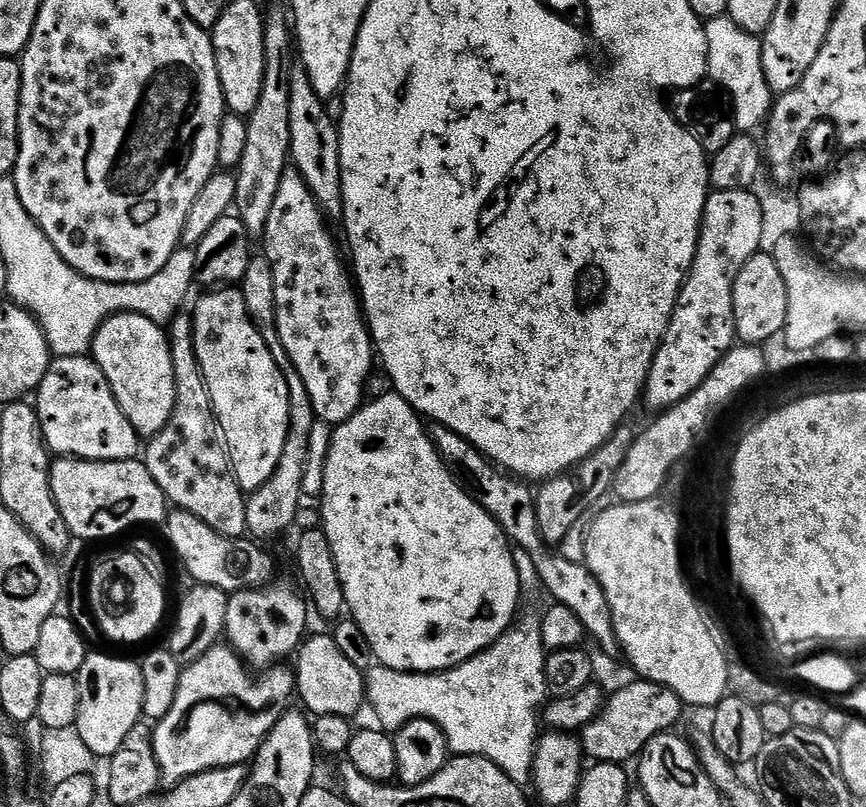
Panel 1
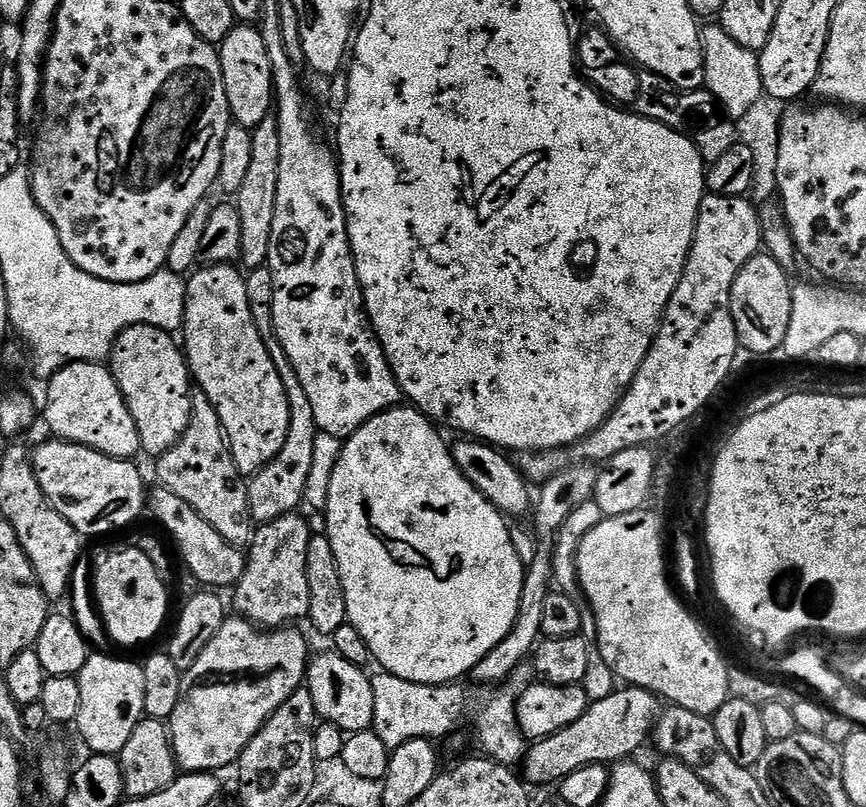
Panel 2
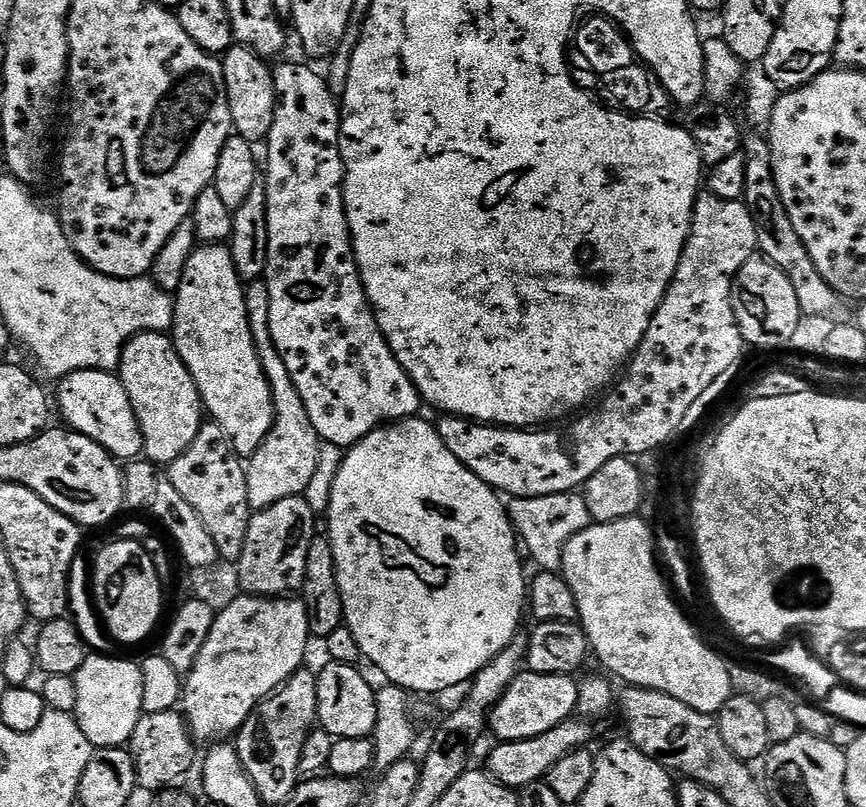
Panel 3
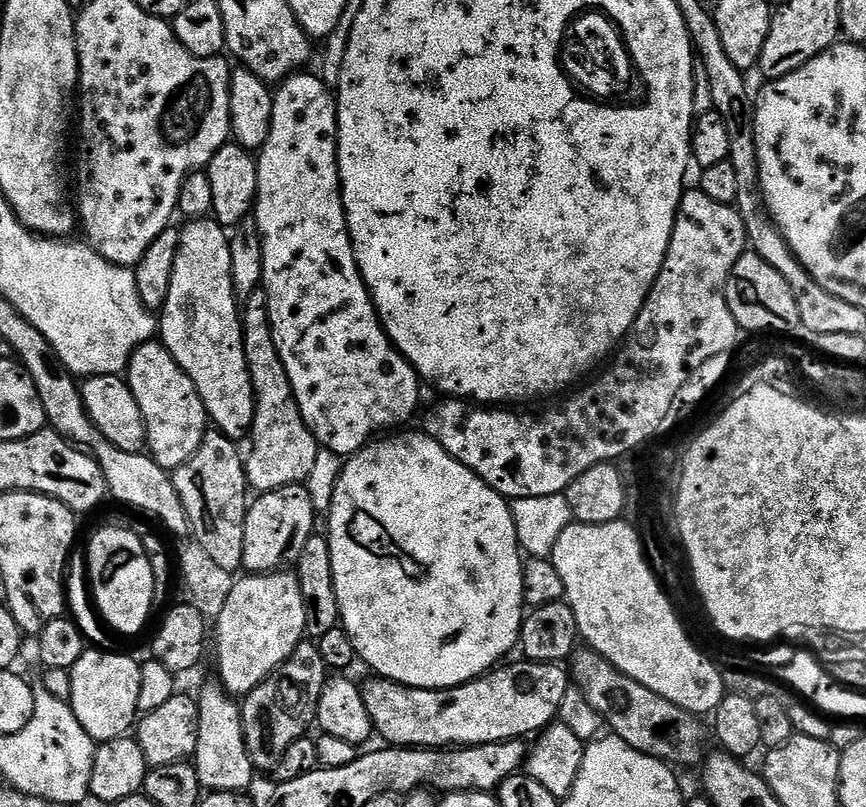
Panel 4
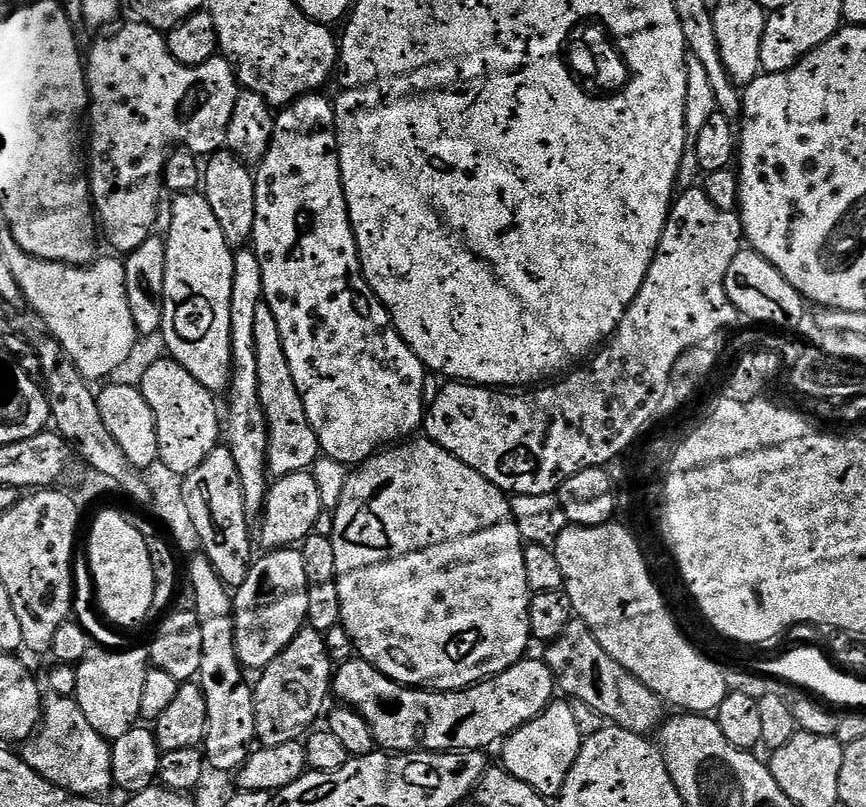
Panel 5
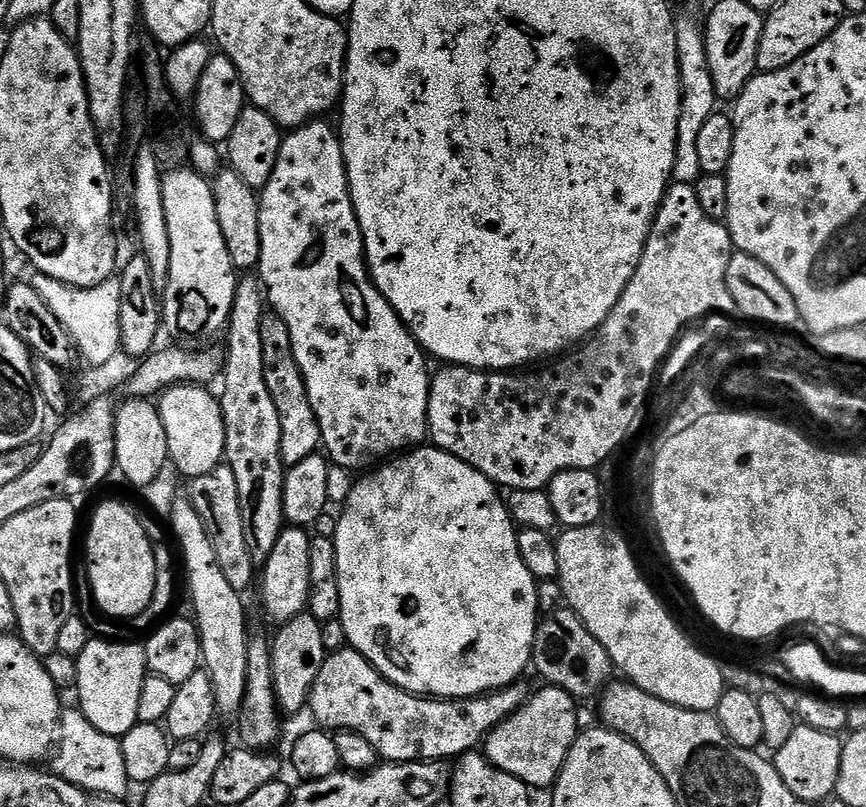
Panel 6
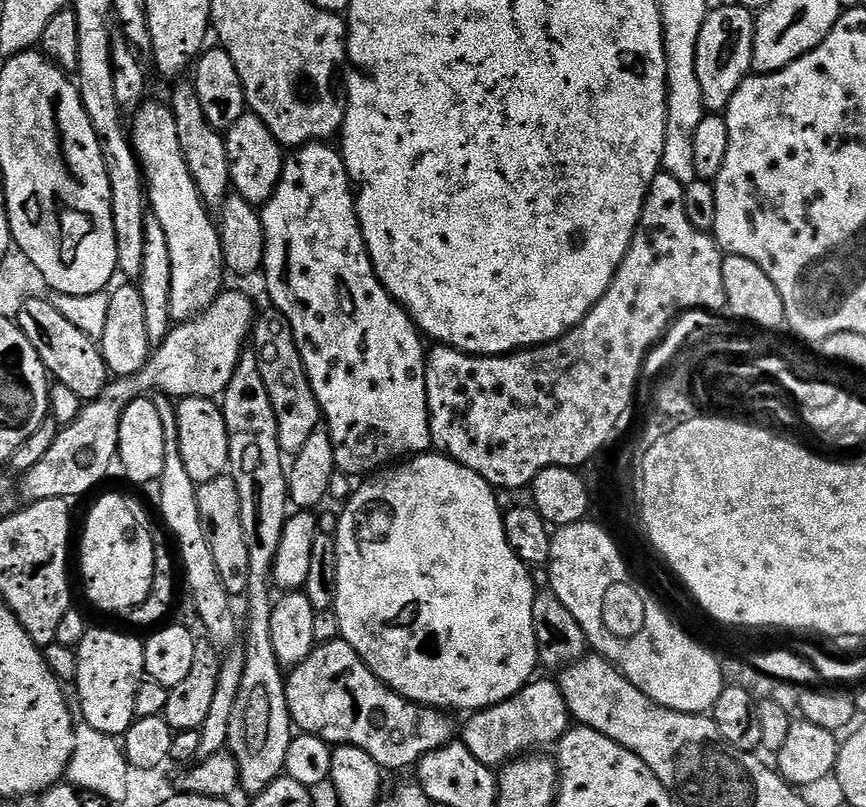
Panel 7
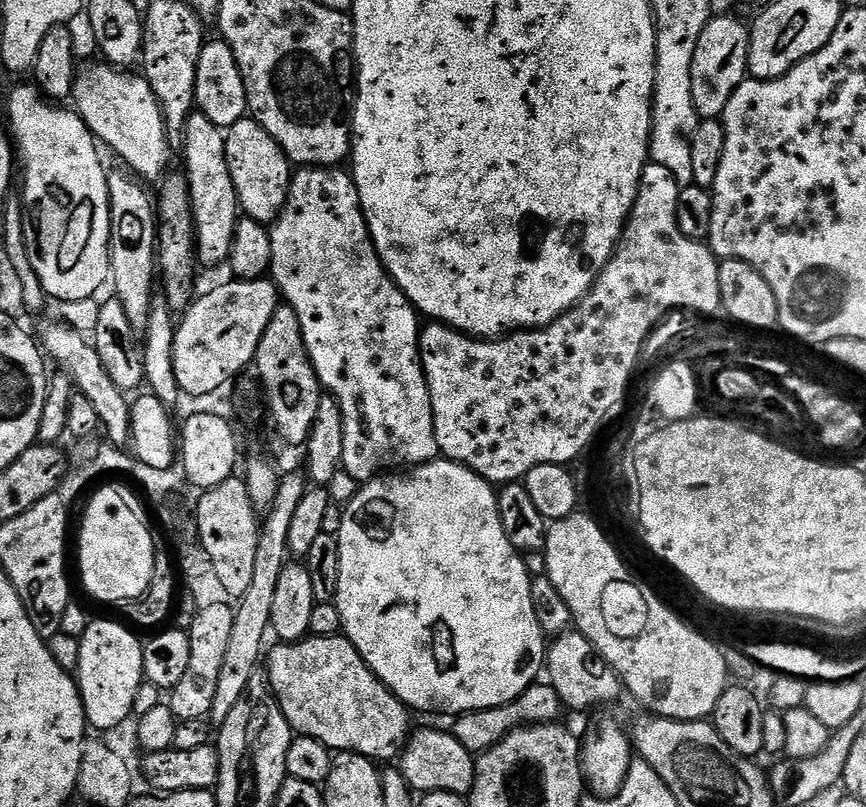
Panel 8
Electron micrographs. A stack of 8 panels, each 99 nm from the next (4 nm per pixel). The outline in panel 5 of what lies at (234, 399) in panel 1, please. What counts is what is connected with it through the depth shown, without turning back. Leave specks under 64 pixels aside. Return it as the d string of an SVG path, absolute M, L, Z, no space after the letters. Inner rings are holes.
M199 191L182 192L175 197L172 204L172 213L168 216L168 236L164 240L166 246L166 278L164 279L164 309L162 310L162 322L159 335L164 336L164 344L168 347L167 355L176 363L185 368L193 378L206 390L213 394L227 389L232 383L234 375L234 361L232 359L232 331L230 330L230 290L234 282L234 250L226 242L226 234L222 234L222 226L218 226L218 218L214 218L214 210L210 210L210 202Z

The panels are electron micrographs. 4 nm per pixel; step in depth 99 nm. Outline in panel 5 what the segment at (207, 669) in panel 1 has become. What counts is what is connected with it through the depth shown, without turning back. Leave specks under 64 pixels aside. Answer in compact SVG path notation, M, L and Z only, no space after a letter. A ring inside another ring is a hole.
M299 547L277 548L263 553L265 556L253 563L250 574L246 574L246 582L242 582L240 588L235 589L232 601L232 618L234 630L236 631L237 658L245 669L262 670L305 627L308 619L308 583L306 582L306 562L304 553Z

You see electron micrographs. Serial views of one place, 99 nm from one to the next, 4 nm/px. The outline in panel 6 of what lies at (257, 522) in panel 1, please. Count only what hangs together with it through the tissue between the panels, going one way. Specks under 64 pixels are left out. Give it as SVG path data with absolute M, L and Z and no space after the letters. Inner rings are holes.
M271 310L265 311L262 318L262 371L266 374L270 398L274 398L278 410L278 422L282 422L282 462L286 466L302 462L302 458L315 455L321 447L320 427L306 394L306 382L294 358L294 346L290 346L290 330L286 330L286 322L282 322L280 315Z

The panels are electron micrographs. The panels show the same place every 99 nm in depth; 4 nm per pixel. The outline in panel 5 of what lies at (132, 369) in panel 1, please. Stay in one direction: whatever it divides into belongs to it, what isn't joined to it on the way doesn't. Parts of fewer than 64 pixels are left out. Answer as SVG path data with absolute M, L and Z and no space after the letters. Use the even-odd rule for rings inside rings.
M163 358L164 360L156 360L144 373L140 376L138 387L142 395L146 398L146 402L150 406L150 410L154 410L154 422L158 430L158 450L160 451L160 460L174 470L175 474L182 477L189 476L194 470L198 470L198 466L202 466L202 462L206 458L206 454L210 454L210 450L214 450L222 440L222 412L216 409L217 397L213 393L206 390L206 386L202 386L195 378L188 373L180 364L171 358Z

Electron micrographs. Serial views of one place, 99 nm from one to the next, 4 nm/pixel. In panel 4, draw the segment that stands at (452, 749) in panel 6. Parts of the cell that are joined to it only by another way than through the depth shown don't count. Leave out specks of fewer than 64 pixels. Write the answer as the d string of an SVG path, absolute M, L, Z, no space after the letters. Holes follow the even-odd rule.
M523 662L524 664L508 664L497 666L490 672L485 672L477 680L471 680L468 684L459 684L457 688L408 688L404 684L396 684L392 680L383 678L371 678L372 680L363 681L362 691L364 701L368 707L368 713L372 719L372 727L377 737L384 739L383 743L388 746L398 748L423 748L425 750L444 750L449 746L471 746L474 744L489 744L490 742L502 742L503 740L519 740L521 738L531 737L533 734L539 734L557 719L560 707L564 704L564 699L568 696L568 684L570 688L570 676L559 663L533 663Z

